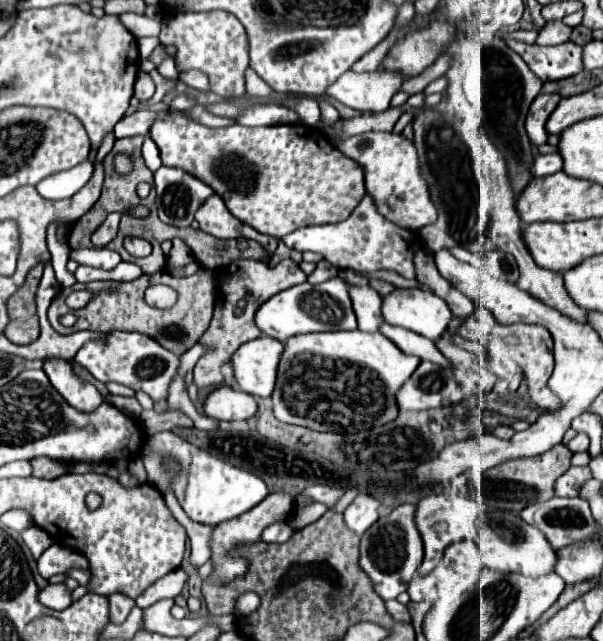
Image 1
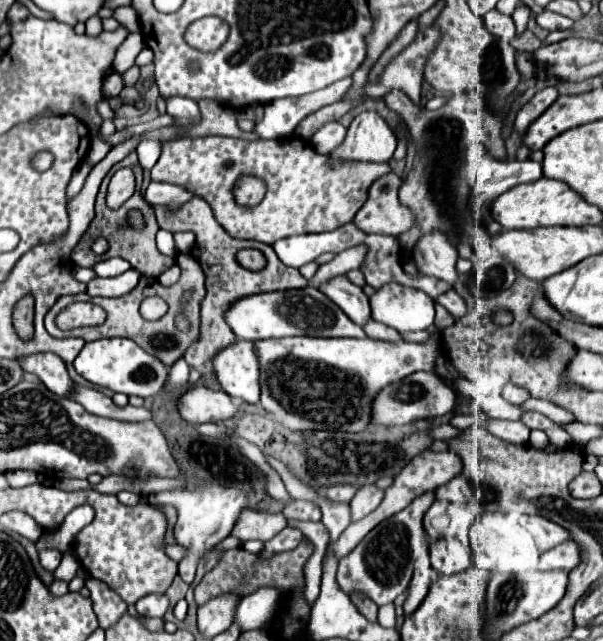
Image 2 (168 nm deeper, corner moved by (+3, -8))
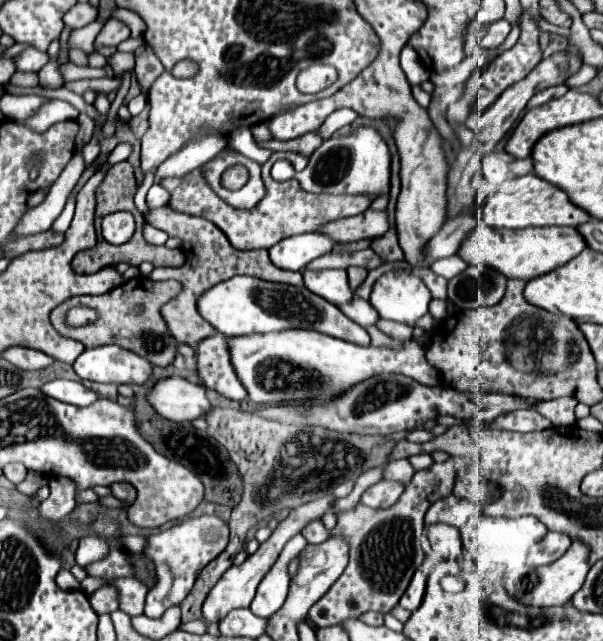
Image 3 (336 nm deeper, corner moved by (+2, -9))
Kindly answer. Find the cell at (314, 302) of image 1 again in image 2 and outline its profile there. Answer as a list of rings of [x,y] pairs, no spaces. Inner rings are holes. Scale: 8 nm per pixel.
[[[313,286],[301,288],[301,290],[281,290],[281,292],[259,292],[257,296],[245,296],[243,300],[235,300],[231,308],[223,314],[229,328],[235,332],[241,340],[265,340],[265,338],[283,338],[283,336],[321,336],[321,338],[333,338],[333,336],[349,336],[349,338],[365,338],[365,332],[361,326],[351,322],[345,312],[333,304],[323,292],[319,292]]]

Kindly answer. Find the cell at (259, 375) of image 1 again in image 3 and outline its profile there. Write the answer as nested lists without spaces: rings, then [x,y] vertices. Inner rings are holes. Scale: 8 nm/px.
[[[216,333],[198,345],[198,375],[204,381],[204,387],[218,391],[220,395],[244,401],[248,399],[248,391],[238,379],[234,365],[230,361],[228,337]]]

